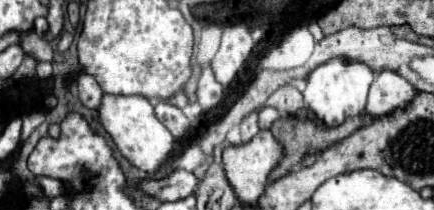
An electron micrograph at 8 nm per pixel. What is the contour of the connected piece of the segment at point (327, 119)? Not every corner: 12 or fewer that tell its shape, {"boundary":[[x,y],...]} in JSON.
{"boundary":[[335,56],[303,98],[327,126],[365,112],[373,70]]}

